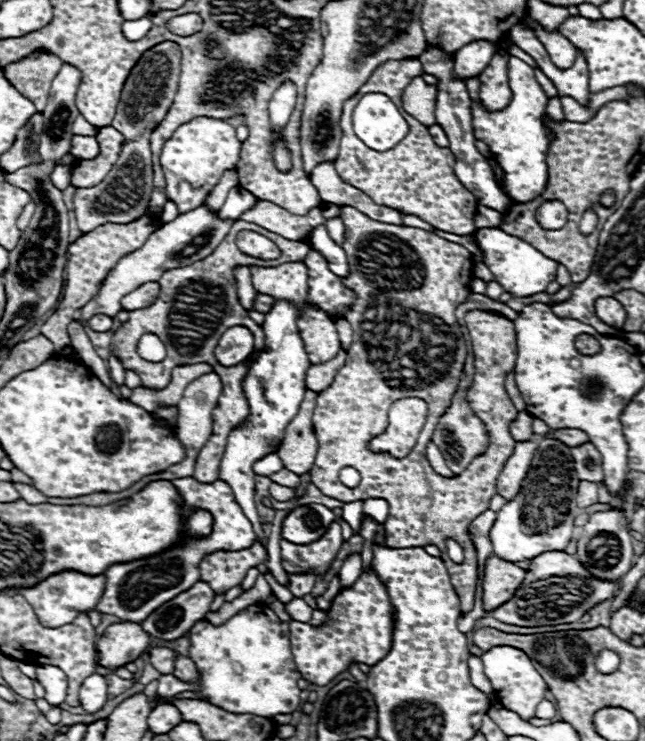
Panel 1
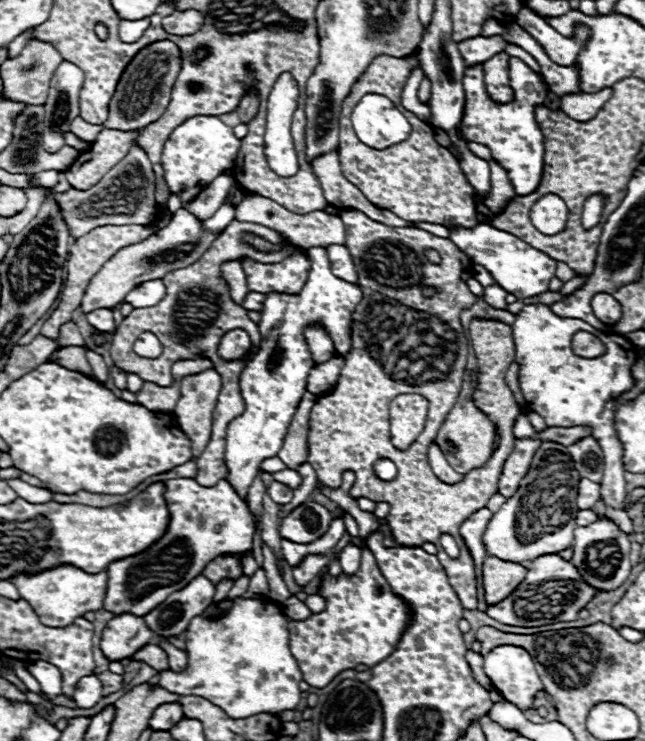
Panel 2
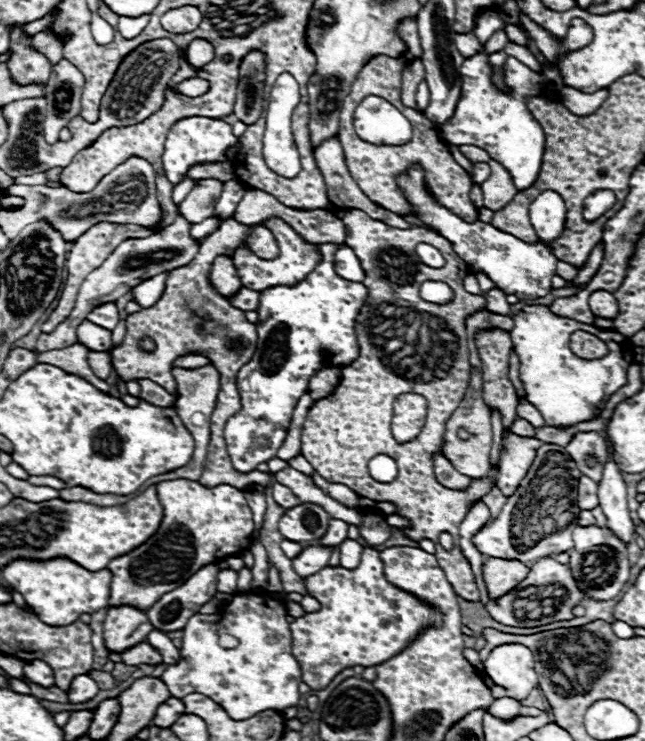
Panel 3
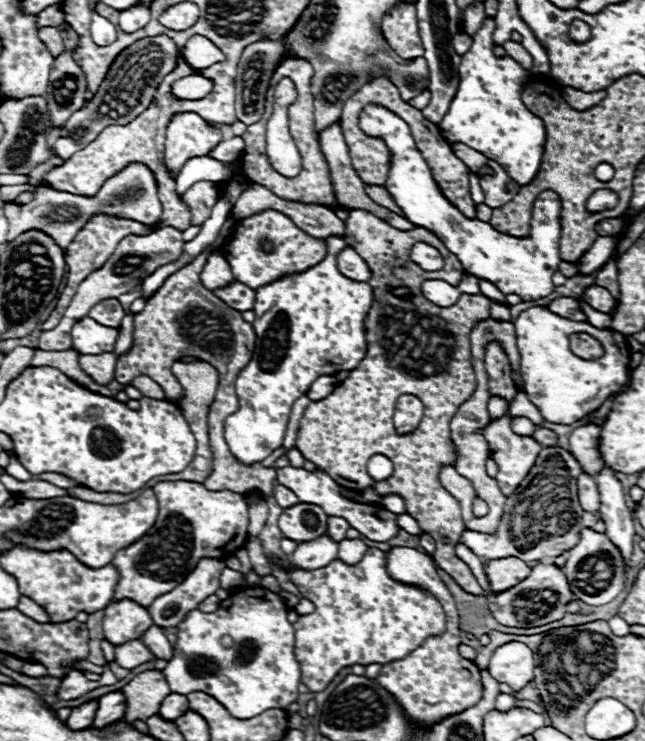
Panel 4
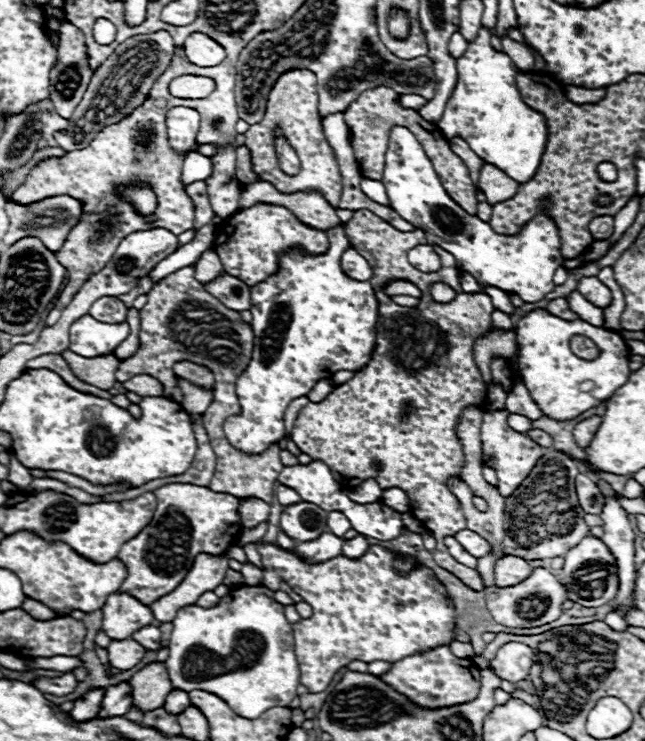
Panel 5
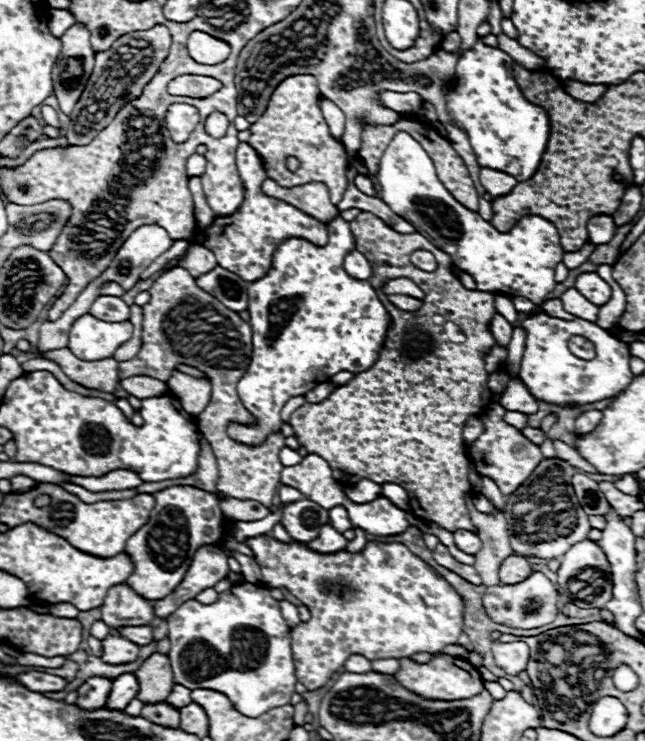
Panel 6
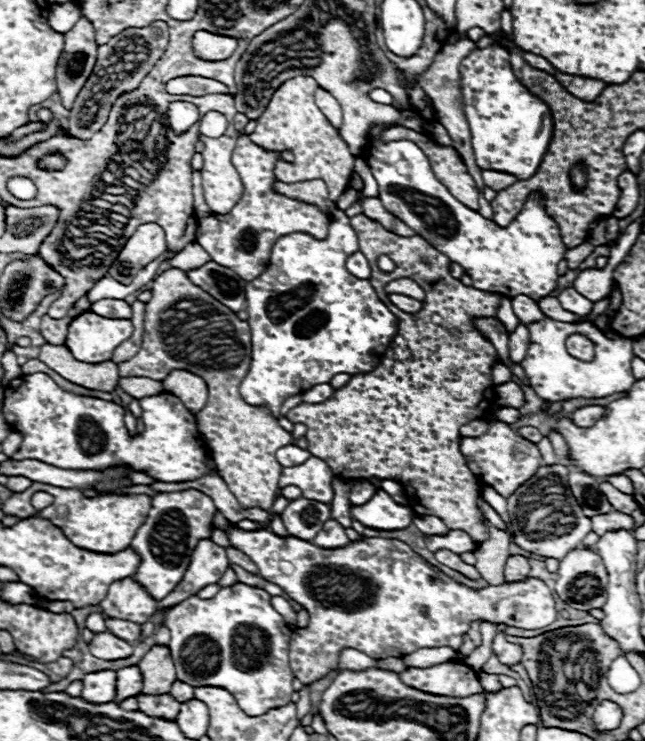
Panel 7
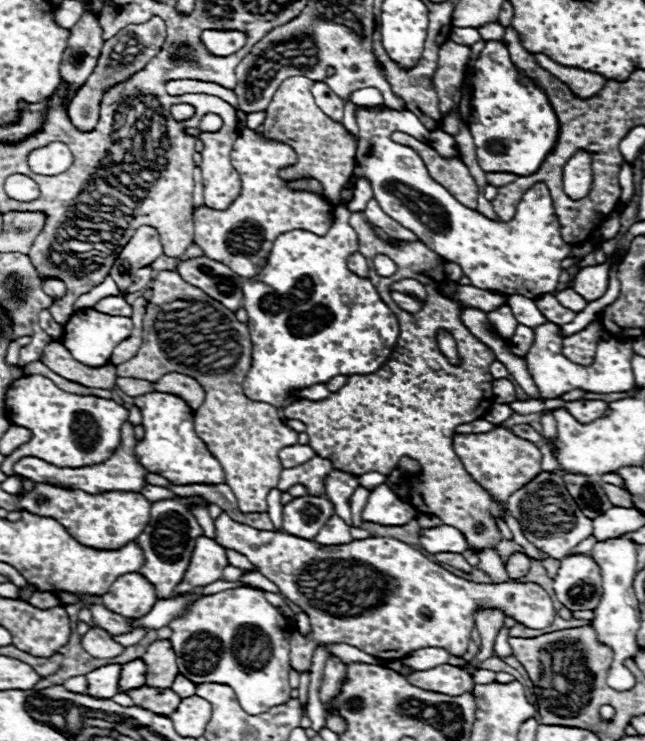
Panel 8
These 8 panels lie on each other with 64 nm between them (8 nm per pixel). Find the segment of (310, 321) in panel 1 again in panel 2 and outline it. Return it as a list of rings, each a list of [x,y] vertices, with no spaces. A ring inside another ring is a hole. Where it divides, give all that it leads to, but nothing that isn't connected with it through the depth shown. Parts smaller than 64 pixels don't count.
[[[310,326],[306,330],[306,340],[308,340],[308,346],[312,350],[312,358],[316,364],[320,362],[326,362],[334,356],[334,346],[332,346],[332,340],[326,336],[326,332],[322,328],[316,328],[316,326]]]

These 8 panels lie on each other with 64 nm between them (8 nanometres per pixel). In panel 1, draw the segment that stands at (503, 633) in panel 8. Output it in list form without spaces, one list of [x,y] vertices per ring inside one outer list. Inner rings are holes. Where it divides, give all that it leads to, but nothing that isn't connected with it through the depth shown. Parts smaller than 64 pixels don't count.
[[[496,646],[482,654],[482,662],[484,662],[484,674],[490,678],[492,688],[496,692],[498,700],[502,702],[502,706],[520,714],[524,720],[530,720],[536,714],[538,702],[544,698],[544,694],[548,690],[546,682],[536,672],[530,656],[514,646]]]

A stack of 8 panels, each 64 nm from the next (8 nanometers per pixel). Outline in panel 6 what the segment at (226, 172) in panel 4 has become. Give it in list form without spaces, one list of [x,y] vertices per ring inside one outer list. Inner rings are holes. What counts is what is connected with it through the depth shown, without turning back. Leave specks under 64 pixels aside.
[[[192,154],[192,156],[188,158],[186,166],[188,166],[186,172],[190,172],[188,176],[202,176],[202,174],[204,174],[204,168],[206,168],[206,160],[204,160],[204,156],[200,156],[200,154]]]

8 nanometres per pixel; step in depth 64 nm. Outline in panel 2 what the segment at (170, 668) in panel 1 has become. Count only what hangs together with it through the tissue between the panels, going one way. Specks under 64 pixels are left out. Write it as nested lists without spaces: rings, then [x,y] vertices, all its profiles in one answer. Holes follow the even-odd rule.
[[[146,644],[146,648],[140,648],[130,660],[140,660],[140,662],[146,662],[148,666],[156,668],[156,670],[168,670],[168,658],[166,658],[166,652],[156,646],[156,644]]]

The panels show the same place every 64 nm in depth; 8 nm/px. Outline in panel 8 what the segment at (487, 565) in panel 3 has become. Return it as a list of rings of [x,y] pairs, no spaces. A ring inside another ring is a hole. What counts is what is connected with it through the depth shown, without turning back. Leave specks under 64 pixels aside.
[[[514,552],[510,558],[508,558],[508,564],[506,564],[506,572],[510,578],[522,578],[528,574],[530,570],[530,558],[522,552]]]

